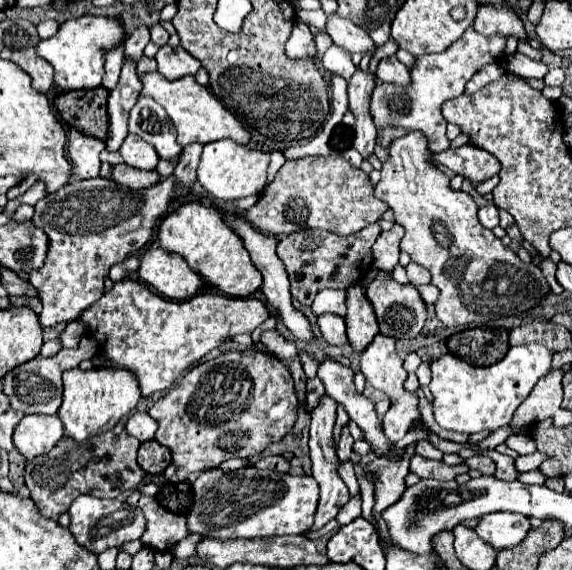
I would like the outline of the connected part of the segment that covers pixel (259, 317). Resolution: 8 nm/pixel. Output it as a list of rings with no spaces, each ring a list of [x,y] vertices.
[[[124,278],[114,284],[112,290],[108,290],[96,304],[88,306],[80,314],[80,322],[86,324],[86,328],[96,338],[98,346],[104,344],[104,356],[110,360],[110,368],[114,370],[132,370],[138,376],[142,396],[152,396],[154,392],[170,390],[172,384],[200,358],[204,358],[210,350],[218,348],[222,342],[234,338],[236,334],[252,332],[256,326],[260,326],[266,318],[270,318],[270,312],[266,304],[258,298],[232,298],[224,294],[198,294],[184,302],[174,302],[168,298],[162,298],[156,294],[148,284]]]

